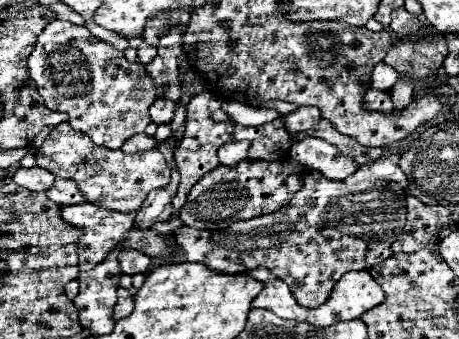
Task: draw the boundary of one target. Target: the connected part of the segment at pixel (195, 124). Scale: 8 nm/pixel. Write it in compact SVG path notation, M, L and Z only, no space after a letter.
M209 91L205 93L199 93L193 97L193 101L189 103L187 107L187 123L185 123L185 135L179 143L179 147L175 149L175 161L177 161L177 167L179 167L179 173L181 173L181 183L179 183L179 189L177 189L177 195L173 197L173 207L175 211L179 211L185 201L187 201L187 195L191 191L191 187L205 175L209 173L211 169L215 169L219 165L219 159L217 159L217 149L223 145L223 143L229 143L233 137L233 121L223 121L223 123L217 123L213 121L209 115L213 111L221 109L221 101L217 101L217 97L213 97Z

